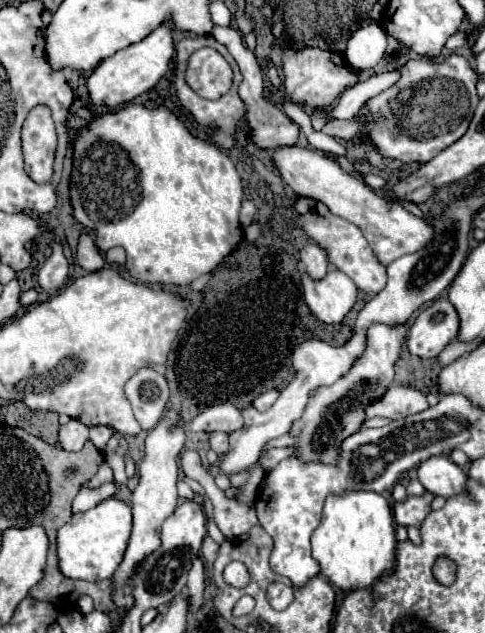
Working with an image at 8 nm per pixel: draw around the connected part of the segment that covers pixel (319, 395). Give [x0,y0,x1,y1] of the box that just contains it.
[292,326,406,462]

